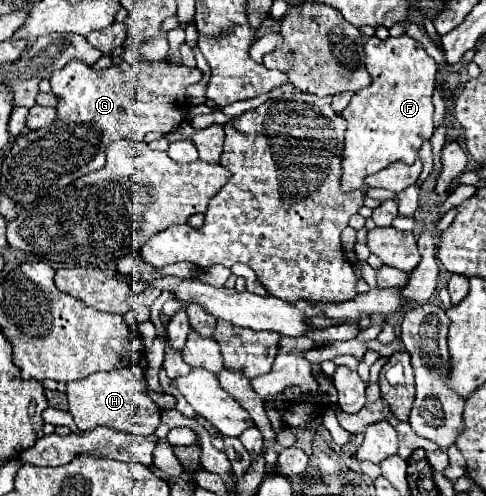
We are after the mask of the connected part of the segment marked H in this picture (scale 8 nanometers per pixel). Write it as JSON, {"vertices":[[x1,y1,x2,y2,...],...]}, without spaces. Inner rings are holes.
{"vertices":[[124,367,110,373,92,373,86,379,70,381,66,385,68,411,80,431,92,431,92,427,110,427,124,433,150,435,154,433,154,403,138,401,138,389,146,389,142,367]]}

